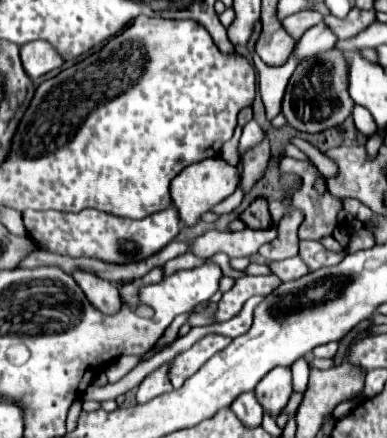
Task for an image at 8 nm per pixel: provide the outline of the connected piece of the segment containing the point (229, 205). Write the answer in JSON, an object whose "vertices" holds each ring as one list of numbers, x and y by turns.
{"vertices":[[238,186,236,188,236,192,232,194,232,196,228,196,226,200,222,200,216,208,212,208,212,212,216,212,216,214,226,214,226,212,232,212,240,202,242,202,242,198,244,198,244,192,242,192,242,188]]}

